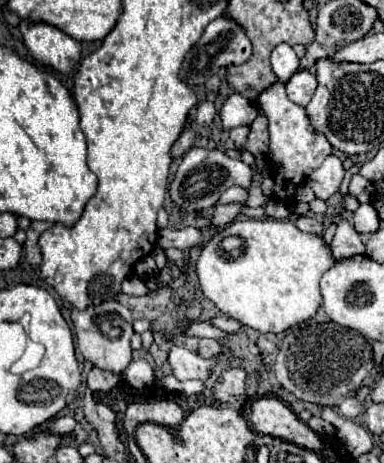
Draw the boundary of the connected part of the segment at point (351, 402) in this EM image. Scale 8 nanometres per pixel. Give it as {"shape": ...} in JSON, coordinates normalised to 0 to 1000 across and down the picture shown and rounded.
{"shape":[[[901,860],[901,864],[880,877],[880,890],[885,890],[891,898],[901,898],[901,903],[927,903],[927,898],[943,894],[943,886],[948,886],[948,877],[943,877],[943,864],[932,864],[932,860]]]}

